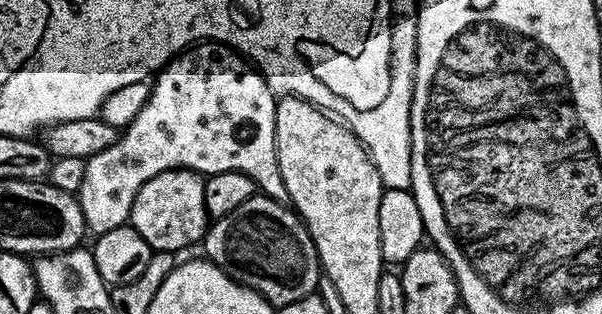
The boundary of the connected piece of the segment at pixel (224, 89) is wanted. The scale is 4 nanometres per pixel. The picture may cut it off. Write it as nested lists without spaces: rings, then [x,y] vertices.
[[[197,42],[160,69],[151,85],[152,93],[146,106],[138,112],[138,118],[134,118],[102,154],[94,154],[86,161],[86,175],[82,178],[78,199],[89,233],[99,234],[128,224],[138,190],[142,190],[150,178],[175,168],[188,168],[205,177],[234,170],[251,176],[263,195],[281,202],[288,200],[286,182],[282,182],[282,170],[278,170],[274,142],[278,97],[270,90],[261,72],[240,53],[227,44]]]

